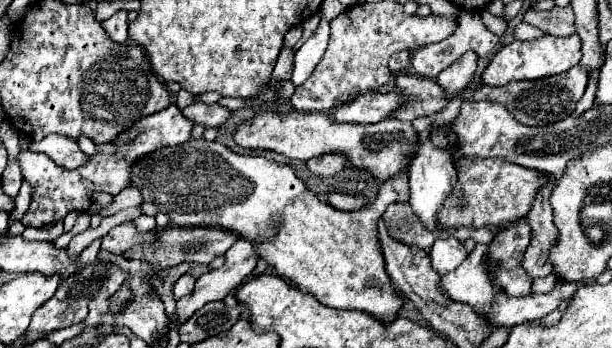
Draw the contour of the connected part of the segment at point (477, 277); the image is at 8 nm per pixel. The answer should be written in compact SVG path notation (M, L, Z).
M477 243L475 249L471 251L471 255L467 257L467 261L461 267L457 267L455 271L451 271L445 277L441 277L439 285L453 301L471 305L477 313L481 313L485 319L489 319L495 327L513 327L513 325L519 325L519 323L527 323L527 321L539 319L539 317L555 311L557 305L561 303L561 299L573 297L573 293L577 289L577 283L559 281L557 287L549 295L527 295L527 297L507 297L505 293L499 295L497 291L493 291L489 273L483 267L483 253L485 251L487 251L487 245L485 243Z

